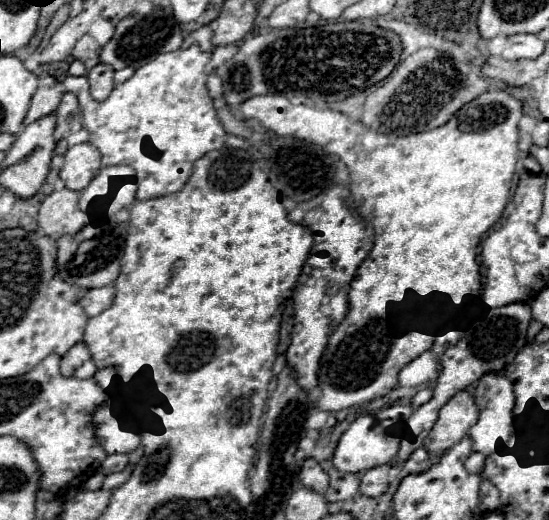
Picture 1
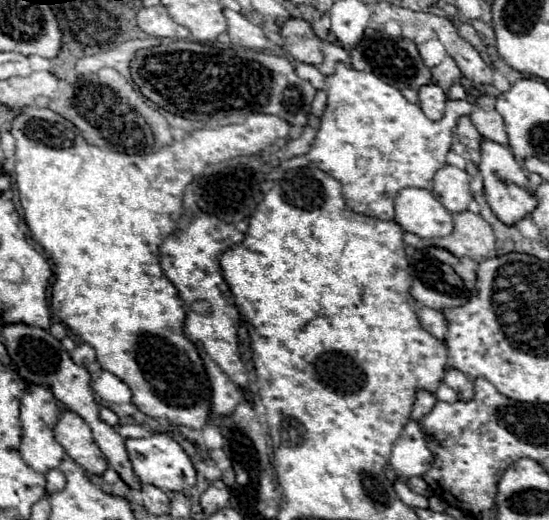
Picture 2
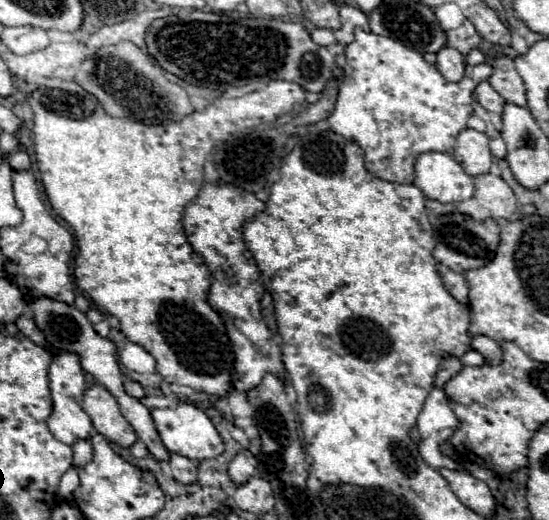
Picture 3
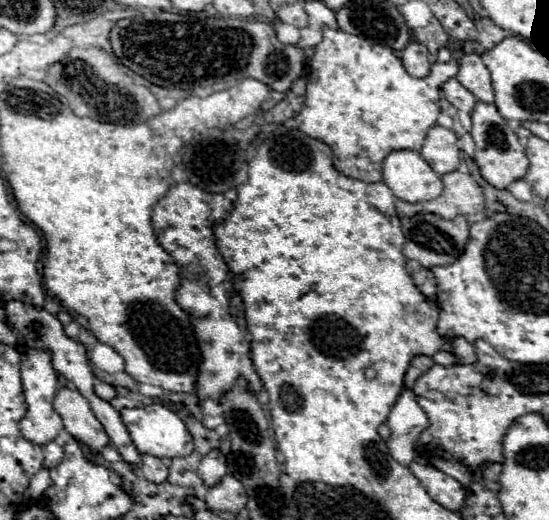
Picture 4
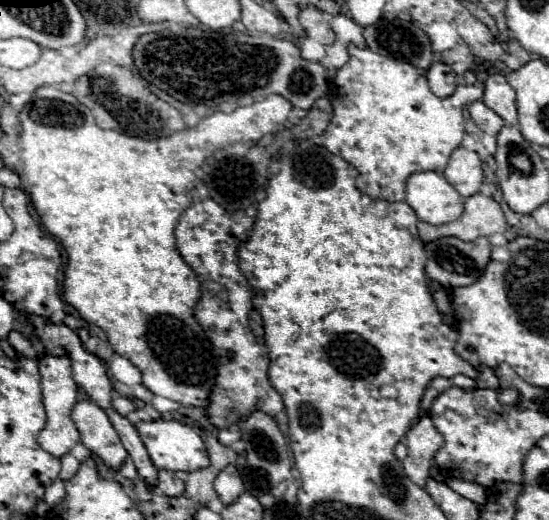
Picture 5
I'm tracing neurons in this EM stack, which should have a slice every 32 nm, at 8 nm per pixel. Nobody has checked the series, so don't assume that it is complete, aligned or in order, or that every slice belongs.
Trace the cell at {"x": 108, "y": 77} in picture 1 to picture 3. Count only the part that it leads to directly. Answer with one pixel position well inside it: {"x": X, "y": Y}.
{"x": 450, "y": 62}

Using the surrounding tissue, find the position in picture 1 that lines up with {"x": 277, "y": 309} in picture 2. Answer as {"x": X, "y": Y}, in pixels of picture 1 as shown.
{"x": 255, "y": 290}

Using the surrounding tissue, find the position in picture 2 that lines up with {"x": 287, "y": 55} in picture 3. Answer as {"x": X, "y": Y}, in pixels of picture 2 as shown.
{"x": 268, "y": 88}

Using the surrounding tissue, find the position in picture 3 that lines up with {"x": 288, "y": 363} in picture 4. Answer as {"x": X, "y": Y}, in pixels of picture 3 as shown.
{"x": 317, "y": 365}

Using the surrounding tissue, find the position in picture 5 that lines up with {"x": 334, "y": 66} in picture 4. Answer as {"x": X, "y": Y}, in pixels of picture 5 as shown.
{"x": 360, "y": 84}

